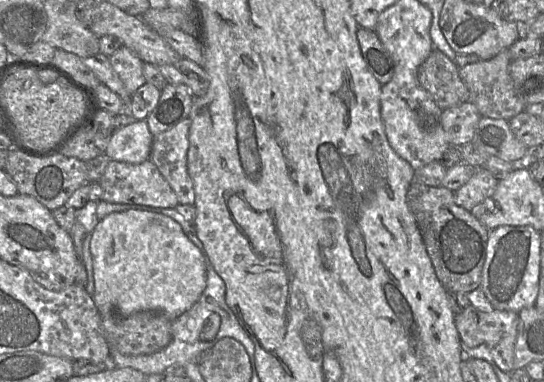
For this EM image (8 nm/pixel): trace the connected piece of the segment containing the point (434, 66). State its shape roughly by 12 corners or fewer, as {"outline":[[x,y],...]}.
{"outline":[[437,49],[418,80],[442,110],[469,101],[459,67]]}

